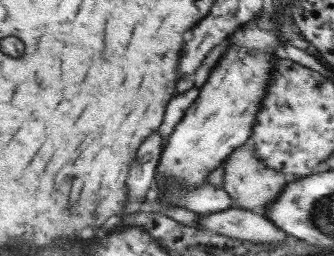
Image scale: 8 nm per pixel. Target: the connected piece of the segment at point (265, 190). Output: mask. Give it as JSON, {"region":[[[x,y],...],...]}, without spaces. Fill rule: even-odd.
{"region":[[[250,138],[249,142],[235,150],[235,153],[225,161],[223,168],[223,188],[227,190],[227,193],[239,203],[239,207],[261,214],[267,213],[267,209],[270,209],[271,205],[275,205],[275,202],[279,201],[279,196],[286,189],[290,179],[283,172],[267,166],[258,157],[253,138]]]}

